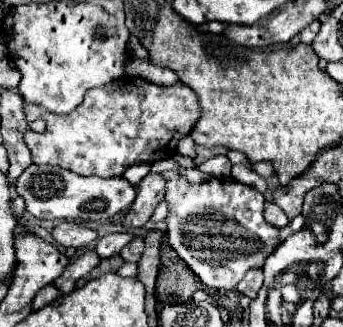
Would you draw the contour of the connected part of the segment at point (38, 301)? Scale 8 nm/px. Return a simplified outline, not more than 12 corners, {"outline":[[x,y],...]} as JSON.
{"outline":[[48,284],[36,294],[34,310],[54,302],[60,296],[56,284]]}

